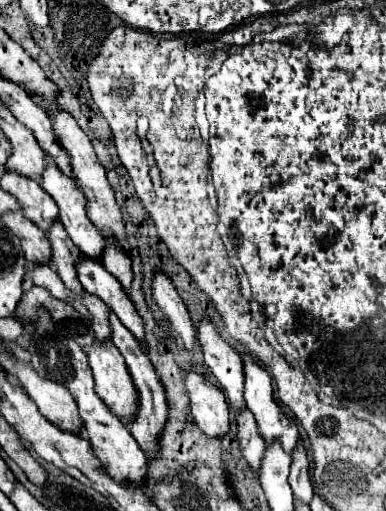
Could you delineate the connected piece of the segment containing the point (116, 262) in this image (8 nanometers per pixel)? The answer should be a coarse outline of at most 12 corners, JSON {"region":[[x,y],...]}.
{"region":[[111,239],[103,265],[129,295],[133,269],[129,255]]}

